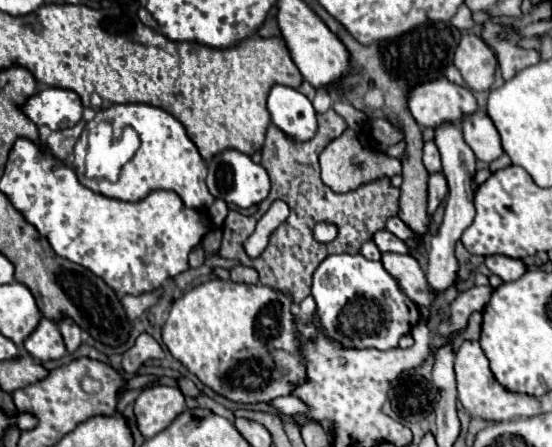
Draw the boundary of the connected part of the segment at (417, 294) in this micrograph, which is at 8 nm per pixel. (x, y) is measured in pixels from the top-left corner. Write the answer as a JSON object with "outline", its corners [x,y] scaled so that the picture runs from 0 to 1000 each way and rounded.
{"outline":[[[696,566],[692,588],[699,606],[725,633],[728,651],[761,687],[779,687],[790,669],[790,655],[779,647],[772,629],[772,611],[761,588],[746,570],[725,566]]]}

